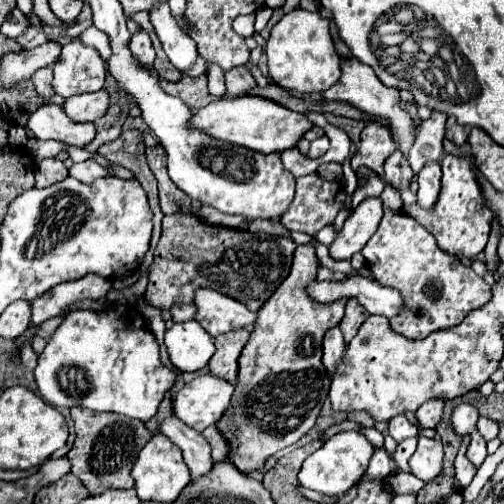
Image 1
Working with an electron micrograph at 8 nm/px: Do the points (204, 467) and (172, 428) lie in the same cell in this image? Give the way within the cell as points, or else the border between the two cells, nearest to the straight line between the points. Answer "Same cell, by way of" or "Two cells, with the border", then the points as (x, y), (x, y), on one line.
Same cell, by way of (197, 451), (187, 442)

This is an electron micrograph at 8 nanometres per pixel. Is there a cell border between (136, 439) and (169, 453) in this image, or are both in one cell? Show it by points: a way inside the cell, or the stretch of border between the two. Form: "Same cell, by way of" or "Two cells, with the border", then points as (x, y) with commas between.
Two cells, with the border (134, 488), (135, 481), (131, 474), (134, 463), (138, 460), (140, 451), (150, 442), (150, 439), (155, 434)

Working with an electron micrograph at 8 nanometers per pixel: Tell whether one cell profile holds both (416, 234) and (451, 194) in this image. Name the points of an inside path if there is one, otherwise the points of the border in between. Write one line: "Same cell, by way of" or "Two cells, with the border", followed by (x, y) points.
Two cells, with the border (401, 212), (401, 214), (414, 217), (422, 227), (425, 227), (434, 236), (440, 249), (459, 257)

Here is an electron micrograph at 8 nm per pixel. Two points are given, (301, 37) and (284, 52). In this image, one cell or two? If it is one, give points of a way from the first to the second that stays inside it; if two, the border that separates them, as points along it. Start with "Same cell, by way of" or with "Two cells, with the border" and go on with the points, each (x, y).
Same cell, by way of (282, 51)

